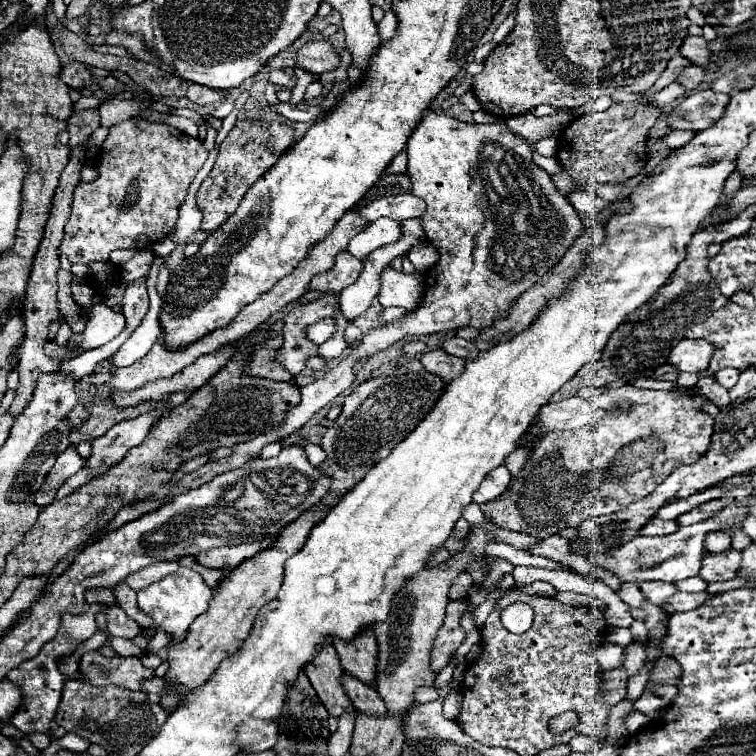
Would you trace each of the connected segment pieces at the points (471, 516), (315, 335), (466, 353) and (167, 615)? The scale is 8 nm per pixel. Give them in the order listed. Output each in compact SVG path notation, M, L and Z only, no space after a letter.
M469 503L463 511L463 517L469 521L469 523L481 523L483 521L483 513L481 513L481 507L477 503Z
M325 319L325 321L319 321L319 323L315 323L315 325L311 325L309 329L307 329L307 337L313 341L313 343L317 343L317 345L321 345L323 341L327 341L331 335L333 335L333 331L335 331L335 321L333 319Z
M445 337L441 343L441 349L461 359L471 359L471 357L477 357L479 353L479 349L471 341L465 341L459 337Z
M181 567L171 573L171 579L163 577L155 583L155 595L139 595L139 609L155 621L155 627L171 635L171 639L179 639L187 633L189 625L207 611L211 597L213 589L205 583L205 579L197 571Z

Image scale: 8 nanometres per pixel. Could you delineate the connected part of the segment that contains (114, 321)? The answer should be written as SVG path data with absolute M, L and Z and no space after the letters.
M99 303L91 309L87 317L87 327L83 331L85 339L81 343L83 349L93 349L99 347L111 339L115 339L125 327L125 317L123 313L117 313L109 309L105 303Z

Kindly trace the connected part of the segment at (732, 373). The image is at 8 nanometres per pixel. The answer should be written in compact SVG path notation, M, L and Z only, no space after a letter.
M721 369L721 371L717 371L715 373L715 379L723 385L723 387L727 387L727 389L731 389L735 383L737 383L737 379L739 379L739 371L737 369Z

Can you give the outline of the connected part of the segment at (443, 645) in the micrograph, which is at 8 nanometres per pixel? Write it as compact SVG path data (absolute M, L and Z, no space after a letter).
M453 601L447 605L447 617L443 627L437 633L435 645L431 649L431 669L439 673L443 667L447 667L449 657L455 653L455 649L463 643L465 631L459 625L461 613L467 609L467 601Z

